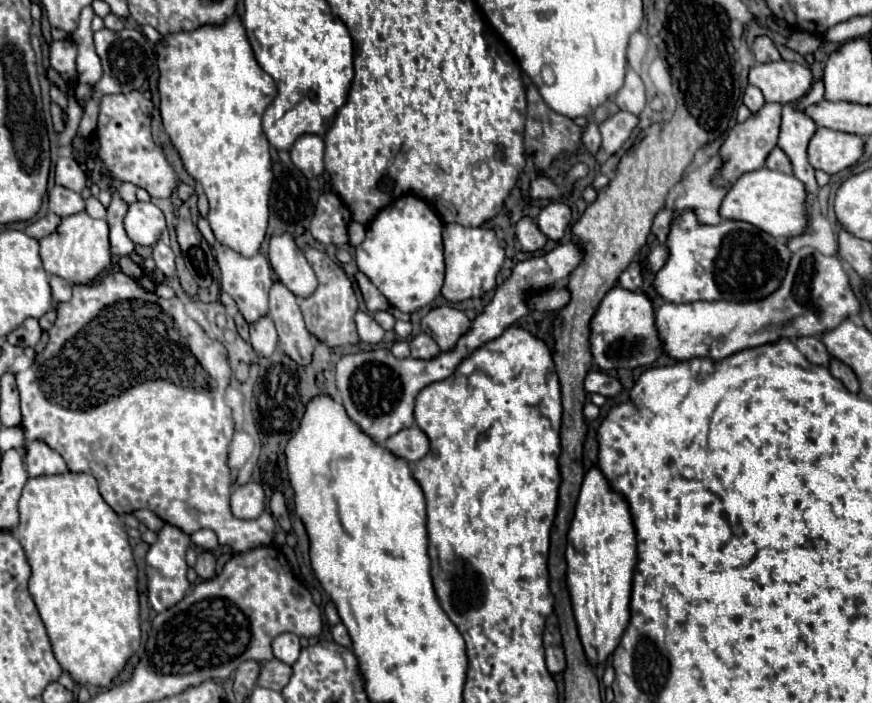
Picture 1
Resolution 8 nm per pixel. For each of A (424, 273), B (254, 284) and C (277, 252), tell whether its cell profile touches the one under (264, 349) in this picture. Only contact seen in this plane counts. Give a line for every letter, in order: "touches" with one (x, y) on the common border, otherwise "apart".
A: apart
B: touches (257, 318)
C: apart

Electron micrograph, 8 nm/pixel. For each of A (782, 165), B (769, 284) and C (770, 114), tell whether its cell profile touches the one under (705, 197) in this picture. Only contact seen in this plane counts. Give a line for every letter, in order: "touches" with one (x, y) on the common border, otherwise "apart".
A: apart
B: touches (695, 219)
C: touches (719, 173)

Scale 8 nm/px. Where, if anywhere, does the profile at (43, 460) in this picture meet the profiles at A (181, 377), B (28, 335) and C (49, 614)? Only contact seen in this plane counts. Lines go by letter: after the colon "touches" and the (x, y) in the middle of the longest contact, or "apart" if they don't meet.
A: touches (51, 447)
B: apart
C: touches (48, 474)

